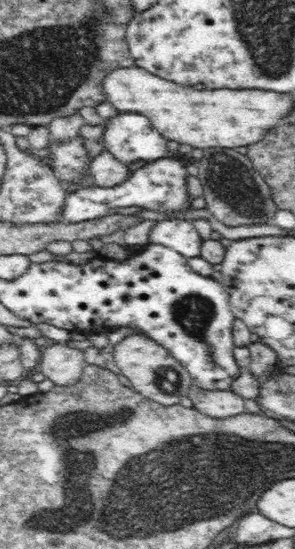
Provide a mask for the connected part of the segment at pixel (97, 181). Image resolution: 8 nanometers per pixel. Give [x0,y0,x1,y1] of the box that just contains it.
[88,150,132,188]

